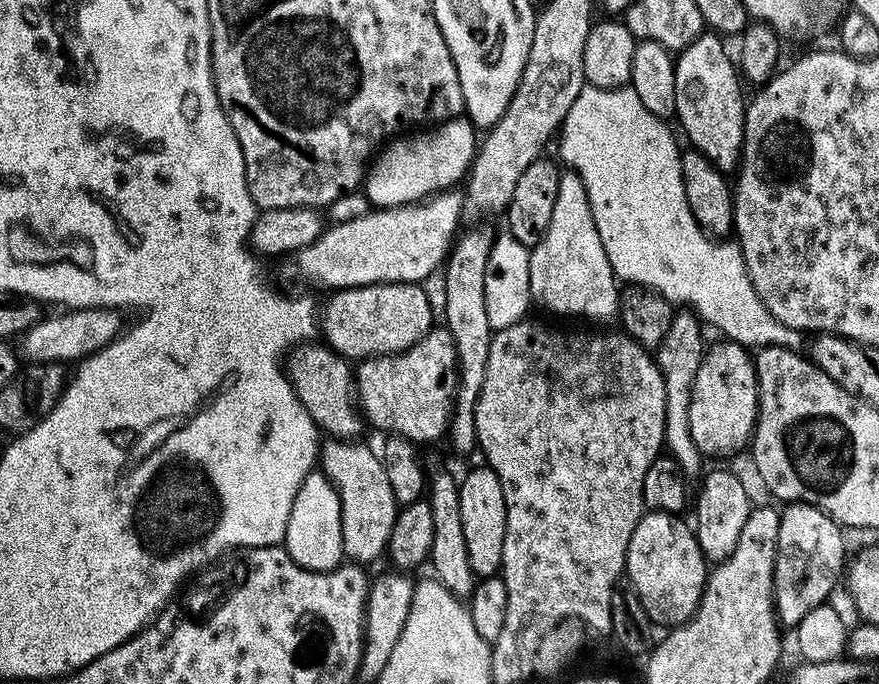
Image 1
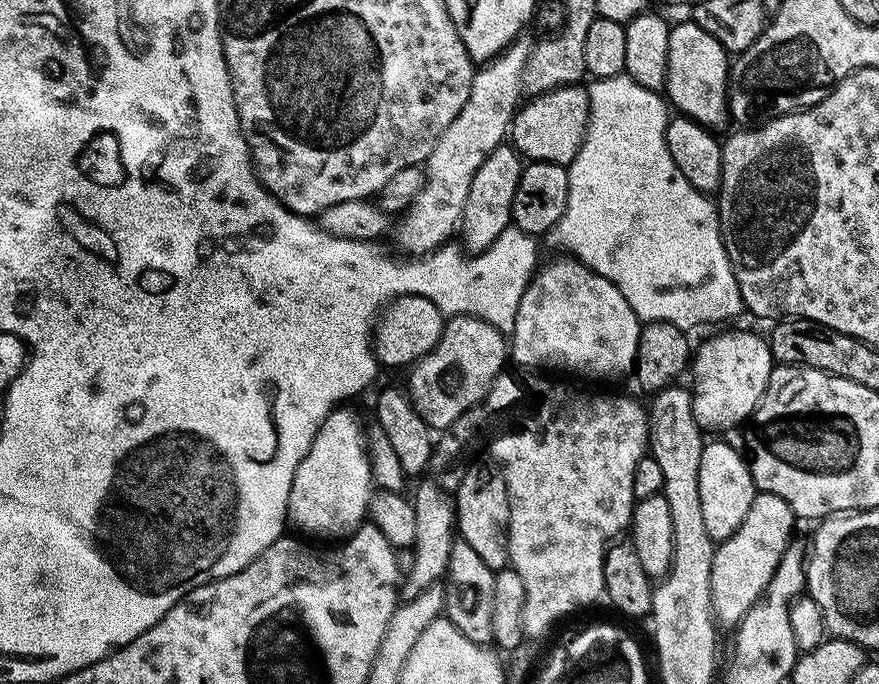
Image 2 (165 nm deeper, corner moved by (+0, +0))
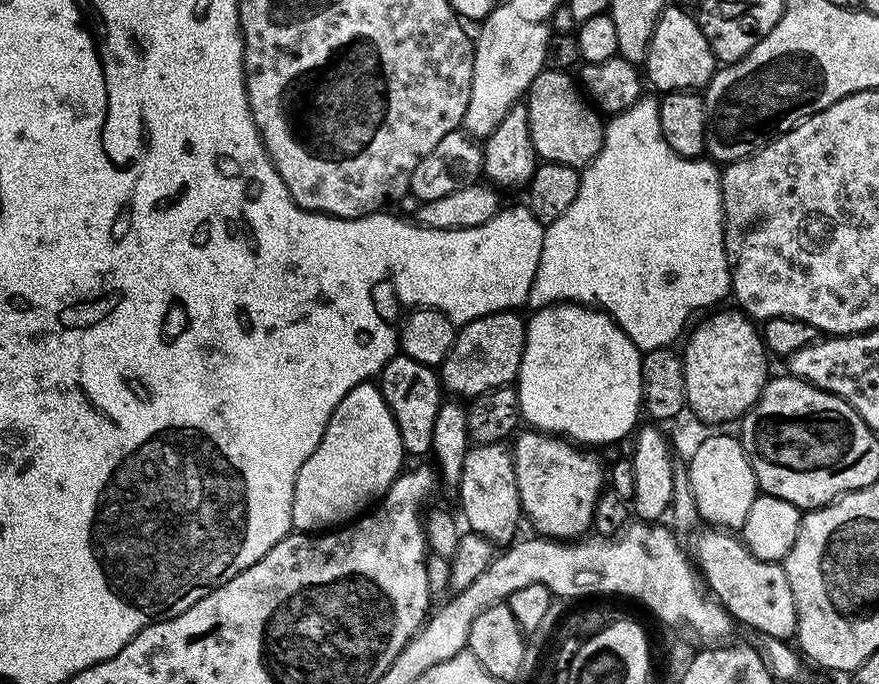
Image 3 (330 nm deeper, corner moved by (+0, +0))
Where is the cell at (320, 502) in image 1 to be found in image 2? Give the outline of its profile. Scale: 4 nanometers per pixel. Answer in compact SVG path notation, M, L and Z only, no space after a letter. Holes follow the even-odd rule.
M337 406L322 422L306 458L298 462L294 482L290 486L287 523L292 524L300 533L320 542L340 542L355 534L369 515L369 504L374 495L371 462L365 449L365 431L356 421L348 406Z

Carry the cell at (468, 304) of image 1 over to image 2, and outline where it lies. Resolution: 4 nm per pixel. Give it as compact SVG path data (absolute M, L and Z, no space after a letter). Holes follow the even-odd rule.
M511 143L499 144L478 166L474 182L470 182L470 194L466 194L466 206L460 219L458 240L465 253L484 252L512 224L514 190L518 190L518 178L522 174L525 161Z

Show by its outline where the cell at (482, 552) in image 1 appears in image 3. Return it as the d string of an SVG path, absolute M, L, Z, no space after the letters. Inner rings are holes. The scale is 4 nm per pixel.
M503 443L478 444L469 447L466 462L462 466L460 512L467 527L484 536L493 546L507 546L517 539L516 531L522 521L522 509L518 498L518 482L514 474L511 451Z

